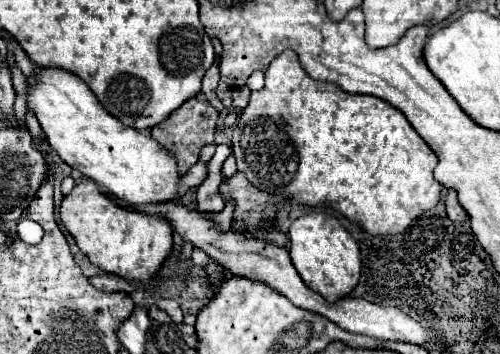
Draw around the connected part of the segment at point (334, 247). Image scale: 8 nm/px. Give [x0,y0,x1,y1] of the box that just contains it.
[288,212,362,300]

